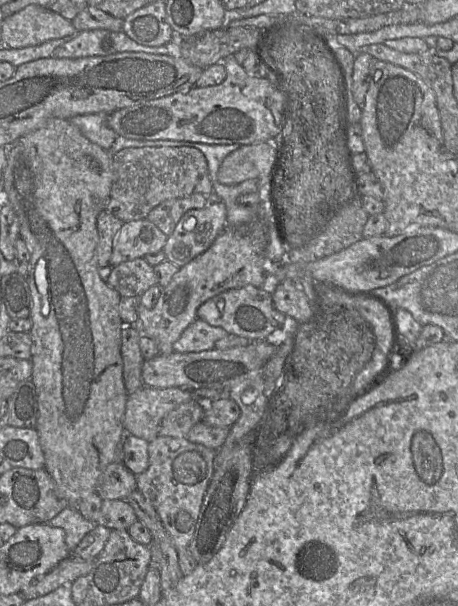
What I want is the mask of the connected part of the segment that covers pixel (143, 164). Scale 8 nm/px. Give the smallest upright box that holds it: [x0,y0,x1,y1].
[105,147,208,222]

